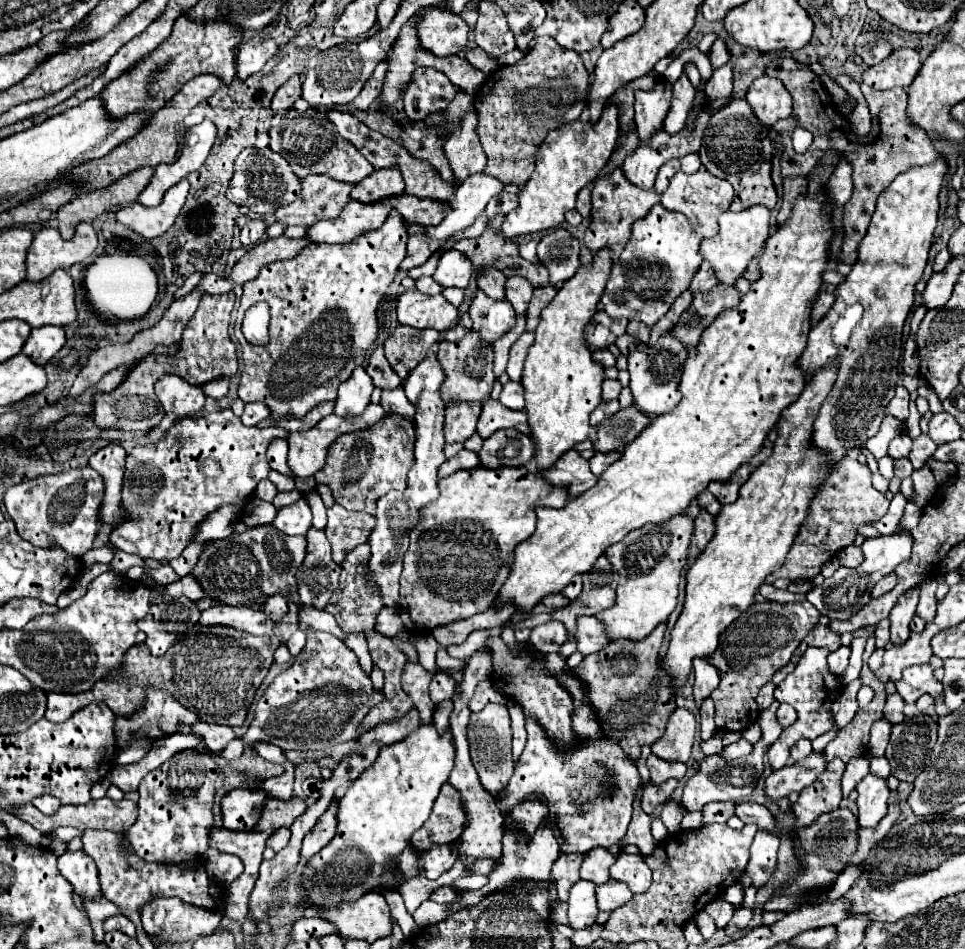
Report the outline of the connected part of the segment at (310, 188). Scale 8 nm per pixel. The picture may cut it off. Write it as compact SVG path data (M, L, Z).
M306 177L298 199L286 207L278 207L276 221L284 225L312 225L322 219L334 219L350 201L352 183L330 181L328 177Z

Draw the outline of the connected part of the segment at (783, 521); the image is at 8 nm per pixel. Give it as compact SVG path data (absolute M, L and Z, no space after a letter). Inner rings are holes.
M834 365L818 371L814 379L806 383L798 401L782 411L776 423L778 437L774 441L774 453L740 487L738 499L730 505L722 505L716 515L714 539L710 539L706 549L688 569L684 609L672 629L670 647L660 659L660 667L672 679L674 693L686 685L692 671L692 659L710 657L716 651L718 635L754 603L754 595L766 575L782 567L786 553L806 519L814 487L818 487L822 475L834 463L832 459L824 459L824 453L818 453L810 445L814 419L818 417L820 405L830 393L834 379Z

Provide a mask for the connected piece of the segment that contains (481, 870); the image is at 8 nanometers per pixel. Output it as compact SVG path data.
M478 859L478 863L474 863L474 871L470 871L470 875L488 877L490 871L494 871L494 867L498 867L498 863L490 863L490 859Z

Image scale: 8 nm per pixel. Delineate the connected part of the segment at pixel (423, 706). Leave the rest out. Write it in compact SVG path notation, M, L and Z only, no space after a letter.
M406 663L404 673L402 673L402 689L408 693L408 697L414 701L414 707L420 713L422 723L432 723L432 715L436 705L430 699L428 685L430 685L432 675L422 669L420 663Z

